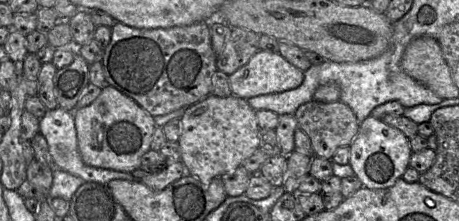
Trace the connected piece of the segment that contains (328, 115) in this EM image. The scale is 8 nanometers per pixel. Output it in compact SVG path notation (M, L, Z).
M311 100L299 106L294 113L298 127L310 138L314 155L331 160L340 147L350 146L360 127L352 109L341 101L323 103Z

